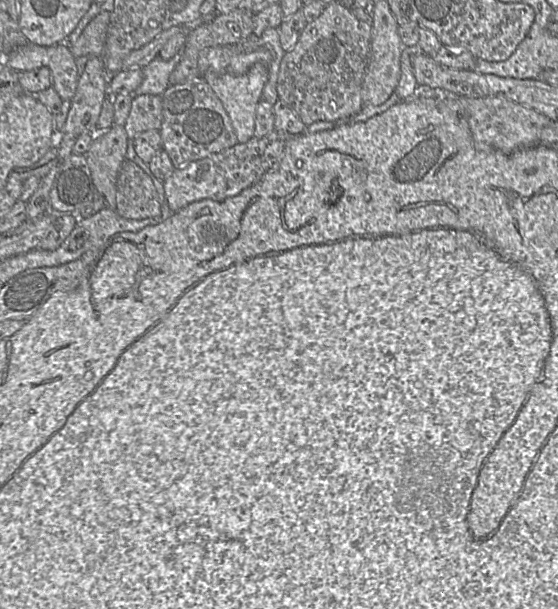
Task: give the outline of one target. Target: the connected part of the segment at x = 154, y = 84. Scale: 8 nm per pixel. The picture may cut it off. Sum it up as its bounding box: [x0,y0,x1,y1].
[134,52,180,96]

